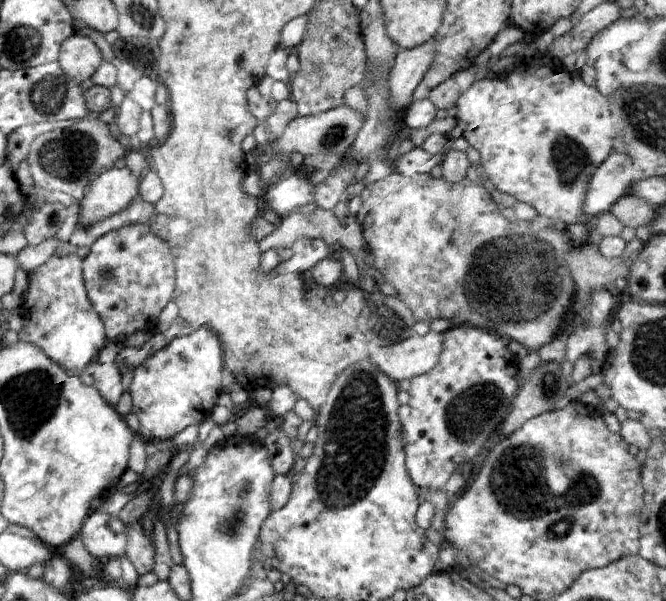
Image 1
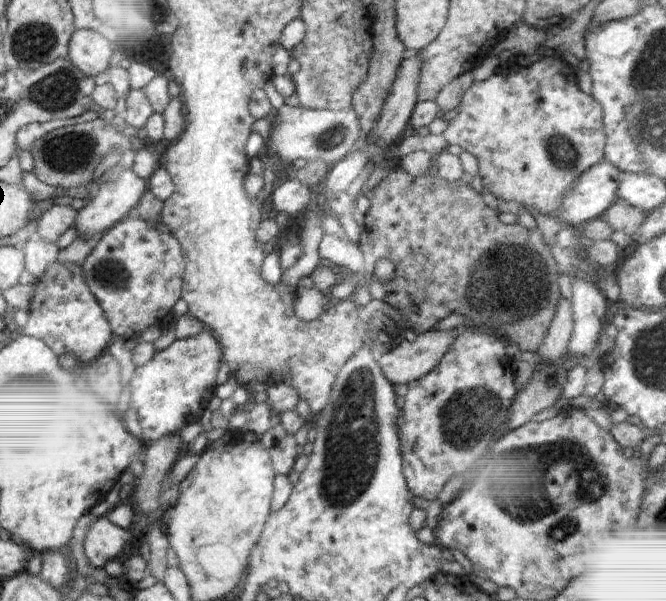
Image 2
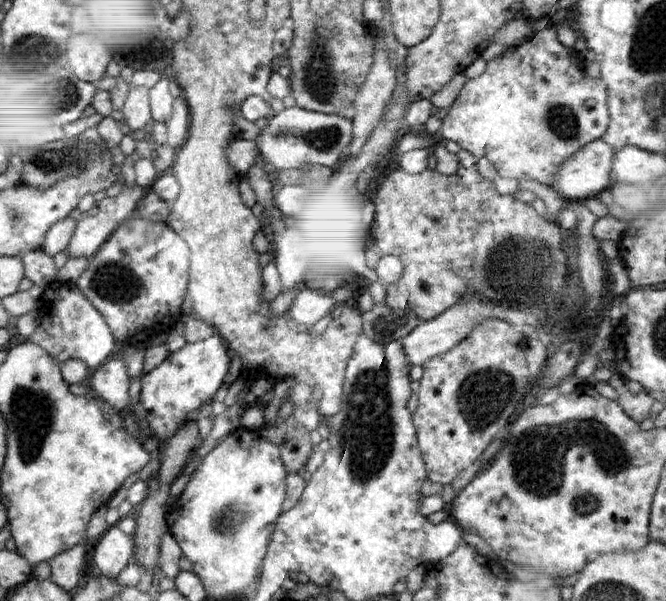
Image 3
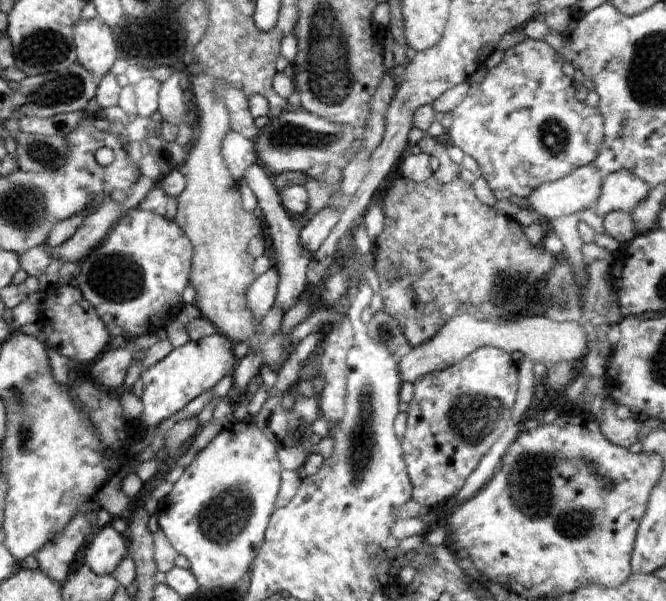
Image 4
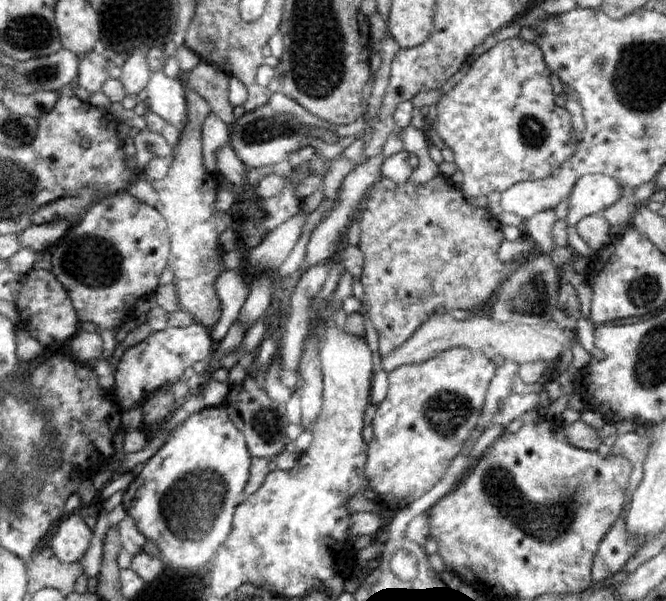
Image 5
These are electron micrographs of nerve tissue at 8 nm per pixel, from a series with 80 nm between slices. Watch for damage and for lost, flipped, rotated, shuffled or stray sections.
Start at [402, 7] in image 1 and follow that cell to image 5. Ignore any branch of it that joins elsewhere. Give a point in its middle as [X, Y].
[412, 16]

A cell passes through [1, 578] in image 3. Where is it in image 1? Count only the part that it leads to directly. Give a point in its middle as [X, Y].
[17, 554]

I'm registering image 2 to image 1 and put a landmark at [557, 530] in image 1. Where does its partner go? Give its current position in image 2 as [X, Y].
[552, 533]

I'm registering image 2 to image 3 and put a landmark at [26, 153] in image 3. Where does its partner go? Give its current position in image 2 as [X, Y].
[28, 145]

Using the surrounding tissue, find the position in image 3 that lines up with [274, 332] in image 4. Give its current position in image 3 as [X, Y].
[277, 333]

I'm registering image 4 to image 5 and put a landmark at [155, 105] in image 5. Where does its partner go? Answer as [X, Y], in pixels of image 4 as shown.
[175, 119]

